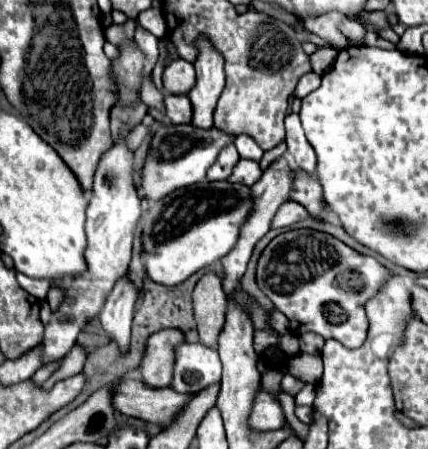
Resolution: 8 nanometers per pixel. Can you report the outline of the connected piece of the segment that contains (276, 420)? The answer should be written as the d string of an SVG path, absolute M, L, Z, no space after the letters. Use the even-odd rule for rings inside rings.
M263 388L257 394L251 418L249 418L249 426L253 430L277 430L281 428L285 422L283 410L279 406L277 400L273 400Z

